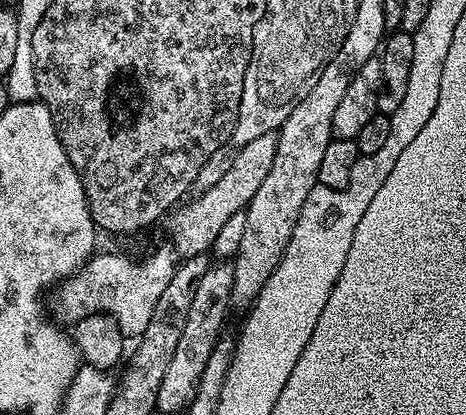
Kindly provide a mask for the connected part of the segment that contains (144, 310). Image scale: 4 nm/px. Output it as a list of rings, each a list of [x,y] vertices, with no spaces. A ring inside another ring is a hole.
[[[169,246],[155,249],[146,260],[132,260],[113,252],[105,252],[102,256],[94,254],[56,289],[57,312],[62,316],[60,319],[69,324],[98,314],[111,316],[125,337],[139,338],[143,330],[147,330],[147,322],[151,322],[155,302],[159,302],[167,282],[171,282],[174,267],[175,252]]]

